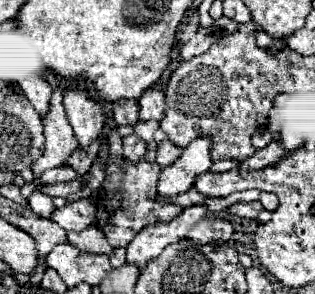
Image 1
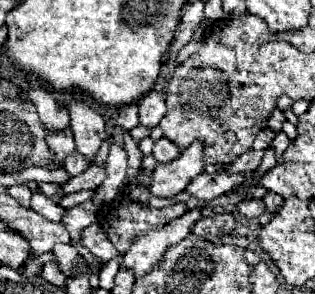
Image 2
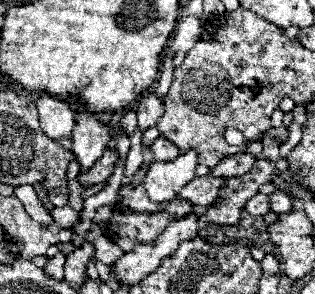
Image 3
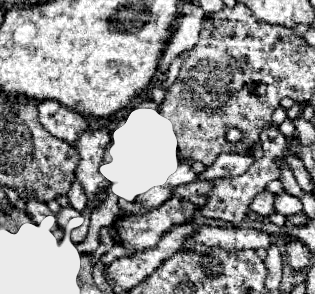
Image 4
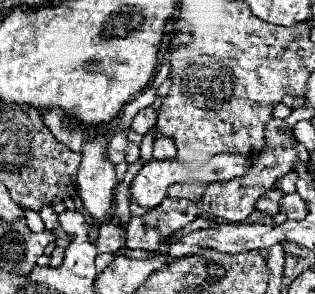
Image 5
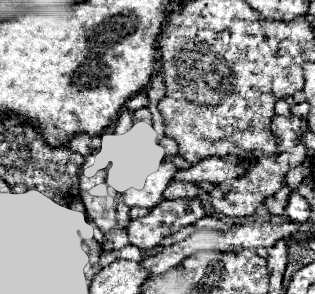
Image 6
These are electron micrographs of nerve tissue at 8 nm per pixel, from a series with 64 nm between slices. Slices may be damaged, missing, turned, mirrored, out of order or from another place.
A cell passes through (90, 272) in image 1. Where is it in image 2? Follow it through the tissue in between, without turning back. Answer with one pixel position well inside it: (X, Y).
(65, 254)

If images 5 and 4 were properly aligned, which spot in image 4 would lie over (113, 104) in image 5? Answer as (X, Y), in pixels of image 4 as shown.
(113, 104)

